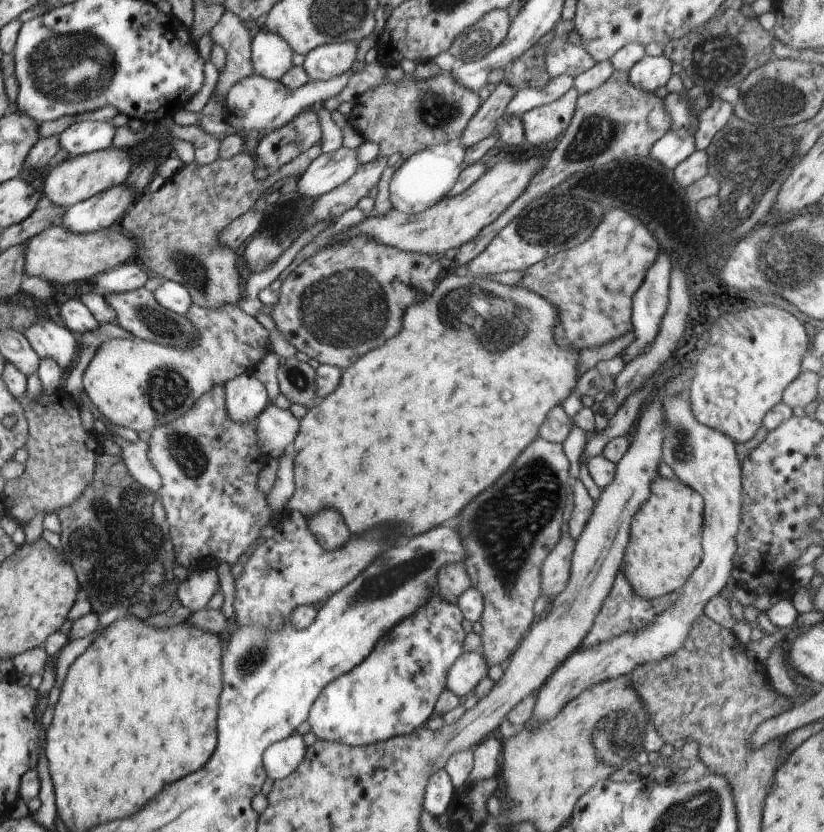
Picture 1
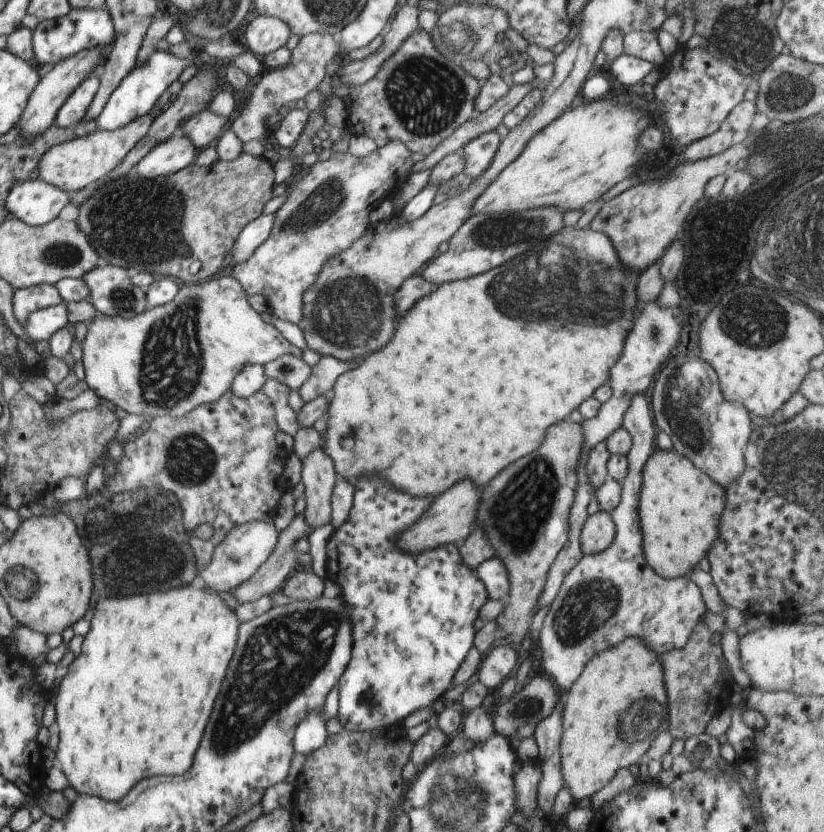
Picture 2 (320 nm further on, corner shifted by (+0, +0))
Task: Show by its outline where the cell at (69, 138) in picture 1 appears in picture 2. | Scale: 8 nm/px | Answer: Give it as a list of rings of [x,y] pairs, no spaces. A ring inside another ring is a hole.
[[[156,50],[143,65],[135,67],[120,81],[120,84],[112,91],[105,108],[97,116],[97,130],[116,130],[126,126],[135,118],[148,114],[157,100],[170,88],[170,84],[178,80],[180,74],[186,67],[196,65],[192,57],[182,58],[172,54],[170,51]]]

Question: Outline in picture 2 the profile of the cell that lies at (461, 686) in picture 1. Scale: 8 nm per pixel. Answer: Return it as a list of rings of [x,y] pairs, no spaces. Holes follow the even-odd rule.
[[[500,642],[487,656],[479,668],[475,679],[484,684],[486,688],[497,689],[510,676],[514,670],[518,654],[513,645],[508,642]]]

